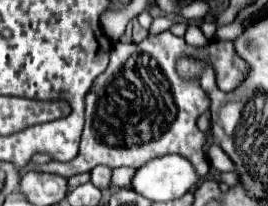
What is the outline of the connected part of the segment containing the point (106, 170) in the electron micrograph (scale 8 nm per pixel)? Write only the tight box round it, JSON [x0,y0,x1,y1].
[91,166,111,190]

